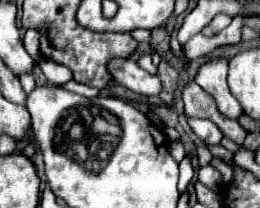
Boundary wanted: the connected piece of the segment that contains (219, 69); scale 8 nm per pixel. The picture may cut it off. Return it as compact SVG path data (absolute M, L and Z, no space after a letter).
M210 61L200 67L196 75L196 83L214 97L218 111L228 117L228 119L238 119L242 115L240 103L232 99L232 93L226 83L226 73L228 73L228 63L226 61Z

